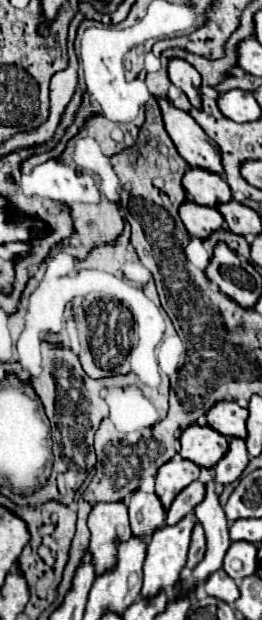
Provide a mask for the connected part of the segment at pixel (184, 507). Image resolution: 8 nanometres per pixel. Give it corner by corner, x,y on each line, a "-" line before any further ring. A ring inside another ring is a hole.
200,480
192,482
190,486
186,486
170,504
168,512
166,512
166,524
176,524
180,518
184,518
188,512
194,510
194,506
198,502
202,502
202,494
204,494
204,484

